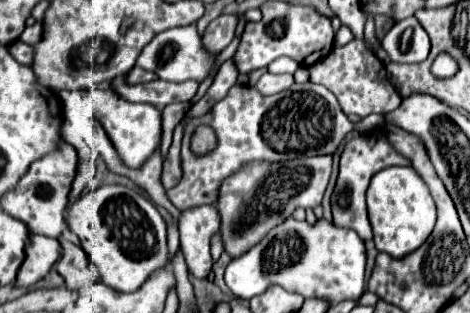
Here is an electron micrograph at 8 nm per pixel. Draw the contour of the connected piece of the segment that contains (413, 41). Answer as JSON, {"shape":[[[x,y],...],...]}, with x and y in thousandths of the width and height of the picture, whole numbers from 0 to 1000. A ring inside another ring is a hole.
{"shape":[[[885,58],[851,64],[813,121],[813,153],[834,198],[898,198],[915,166],[915,121]]]}

